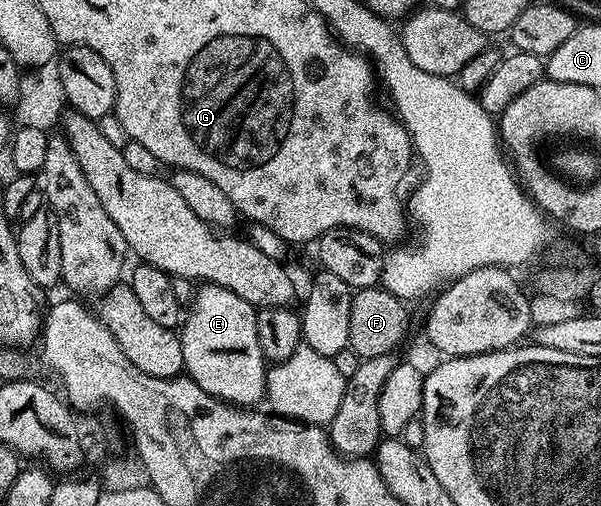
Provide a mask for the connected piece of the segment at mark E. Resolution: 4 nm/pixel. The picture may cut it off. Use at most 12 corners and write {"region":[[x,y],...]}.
{"region":[[203,284],[185,376],[231,407],[267,396],[259,310]]}

